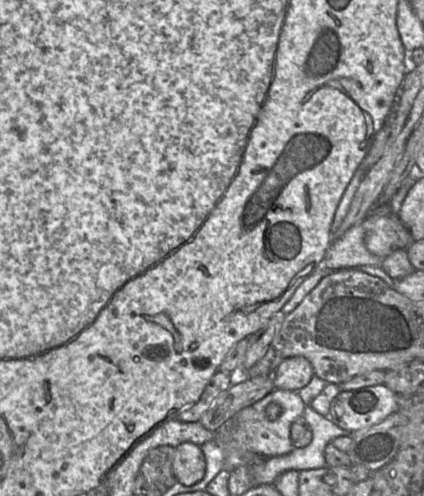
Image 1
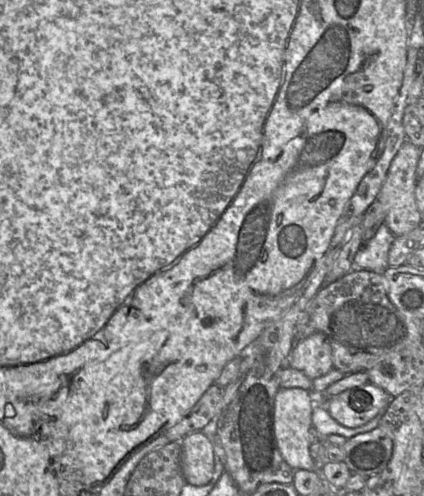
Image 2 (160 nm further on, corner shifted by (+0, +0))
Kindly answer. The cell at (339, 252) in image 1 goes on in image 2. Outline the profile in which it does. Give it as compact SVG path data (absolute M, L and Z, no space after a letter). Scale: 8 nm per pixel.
M383 223L375 235L364 242L354 257L354 266L373 272L383 272L388 264L388 252L395 240L394 234Z

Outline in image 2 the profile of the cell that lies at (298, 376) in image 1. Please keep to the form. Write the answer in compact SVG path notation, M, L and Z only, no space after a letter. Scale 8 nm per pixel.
M315 332L295 342L288 366L302 371L311 379L323 376L333 368L332 351L327 337Z

